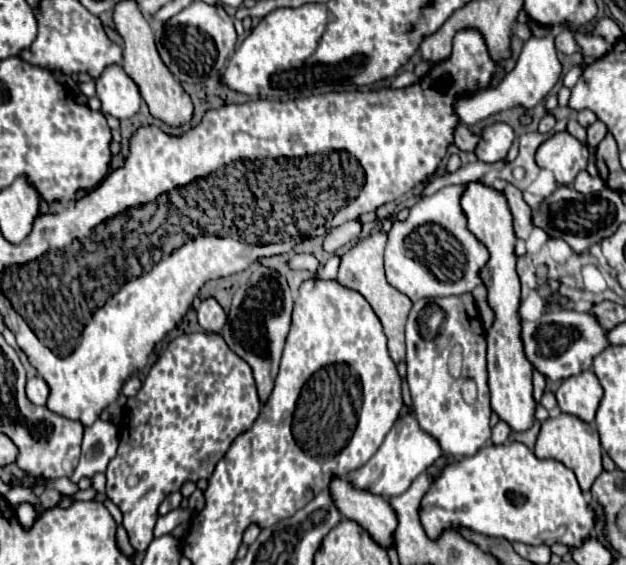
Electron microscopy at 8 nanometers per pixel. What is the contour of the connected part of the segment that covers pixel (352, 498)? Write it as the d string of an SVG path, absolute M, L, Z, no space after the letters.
M340 477L332 479L330 493L336 493L336 505L340 505L340 513L344 513L346 519L364 527L380 547L394 547L394 531L398 521L388 499L358 489L348 489L348 481Z

